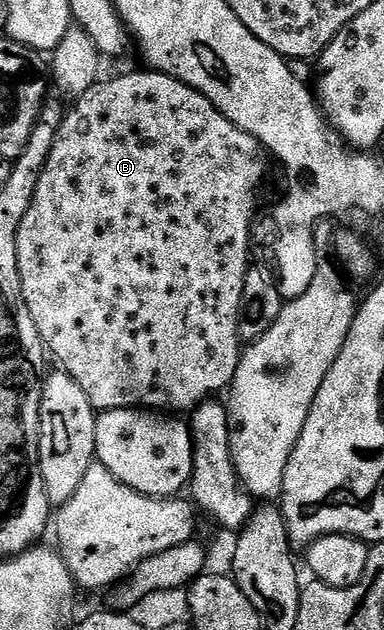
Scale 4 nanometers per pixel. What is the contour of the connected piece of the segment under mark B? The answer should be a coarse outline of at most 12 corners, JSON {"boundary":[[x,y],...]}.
{"boundary":[[102,78],[17,230],[94,411],[233,386],[270,160]]}

